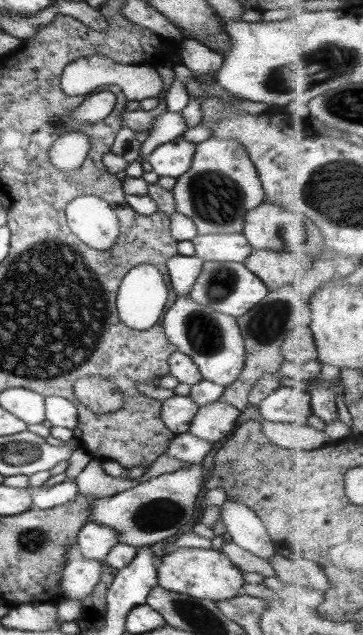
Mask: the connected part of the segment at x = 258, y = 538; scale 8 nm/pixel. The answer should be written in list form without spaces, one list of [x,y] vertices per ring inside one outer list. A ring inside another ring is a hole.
[[[226,499],[220,507],[220,518],[231,542],[239,548],[267,562],[276,552],[261,520],[247,506]]]

